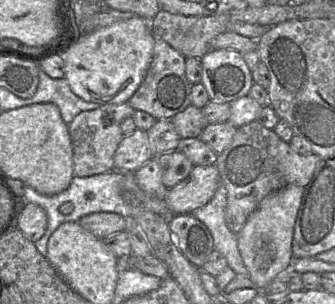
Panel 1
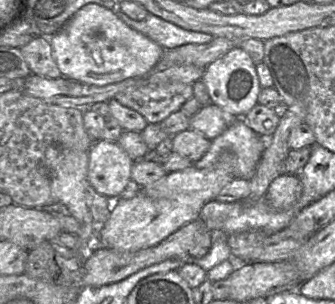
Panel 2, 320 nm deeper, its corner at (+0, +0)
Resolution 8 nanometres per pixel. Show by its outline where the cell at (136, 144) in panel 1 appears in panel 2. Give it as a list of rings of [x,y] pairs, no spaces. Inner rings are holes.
[[[95,141],[88,154],[87,179],[97,193],[116,200],[131,188],[134,161],[118,143]]]

